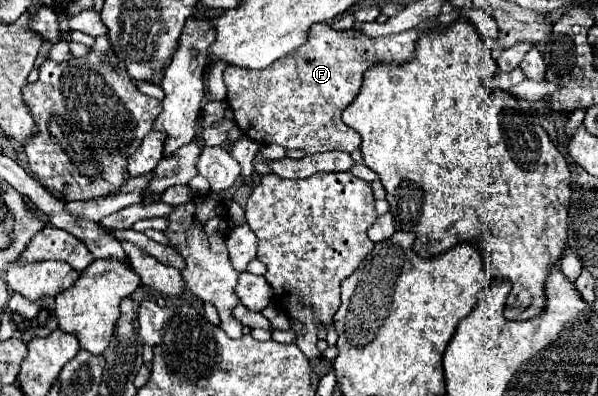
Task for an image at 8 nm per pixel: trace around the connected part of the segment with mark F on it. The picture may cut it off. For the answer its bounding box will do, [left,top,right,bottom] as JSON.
[224,25,426,155]

